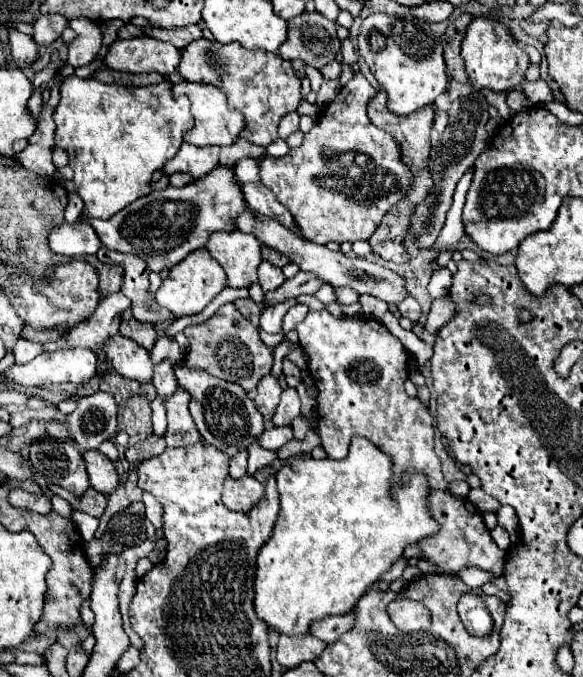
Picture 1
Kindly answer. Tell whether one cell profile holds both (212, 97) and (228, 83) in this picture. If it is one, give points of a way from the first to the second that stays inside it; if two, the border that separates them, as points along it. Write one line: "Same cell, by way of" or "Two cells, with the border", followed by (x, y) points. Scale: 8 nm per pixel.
Two cells, with the border (184, 80), (214, 85), (225, 93), (229, 109), (241, 112), (245, 118), (245, 128), (241, 131), (240, 138)

